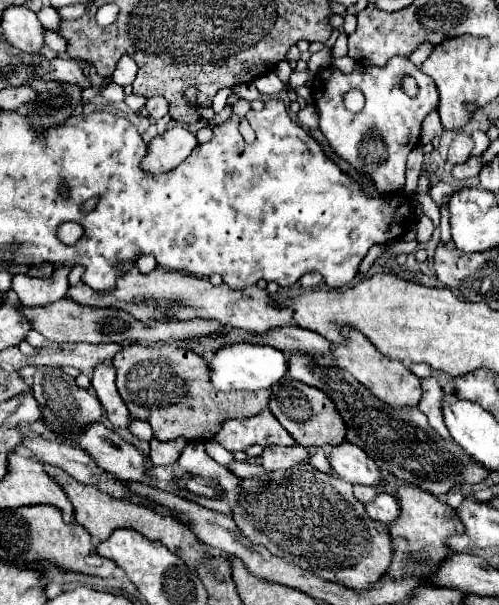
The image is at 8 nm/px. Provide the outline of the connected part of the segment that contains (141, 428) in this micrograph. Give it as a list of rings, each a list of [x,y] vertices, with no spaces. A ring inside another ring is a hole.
[[[131,421],[131,429],[129,429],[137,439],[141,441],[151,441],[153,439],[153,429],[151,425],[143,423],[143,421]]]

